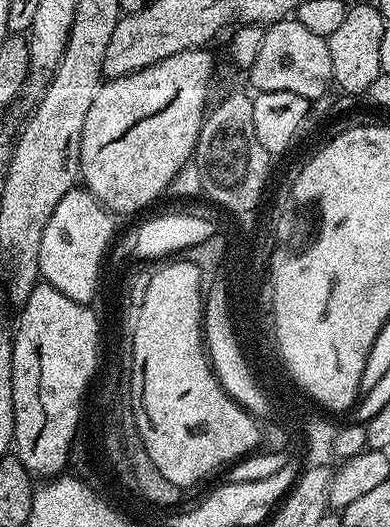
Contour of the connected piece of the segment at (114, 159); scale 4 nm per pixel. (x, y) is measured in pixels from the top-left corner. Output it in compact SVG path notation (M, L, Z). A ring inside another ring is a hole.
M199 47L172 54L125 77L106 79L97 89L95 102L91 102L91 110L87 110L87 122L83 122L80 179L84 187L110 213L137 212L155 203L161 195L166 195L169 184L181 168L190 163L210 103L209 83L213 80L213 56L207 51Z

